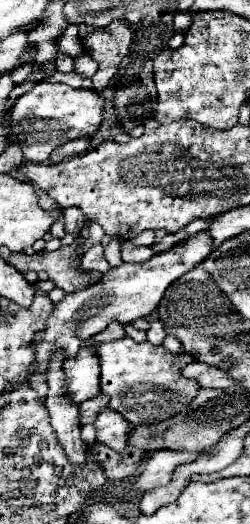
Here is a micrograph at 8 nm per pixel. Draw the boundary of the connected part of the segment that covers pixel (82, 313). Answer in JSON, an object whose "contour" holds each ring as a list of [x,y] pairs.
{"contour":[[[202,231],[202,233],[188,237],[182,243],[176,243],[172,249],[168,249],[164,253],[152,255],[148,261],[122,263],[120,267],[108,269],[104,273],[102,281],[98,281],[96,285],[90,285],[84,291],[68,293],[60,303],[56,303],[52,315],[48,317],[46,331],[40,331],[36,335],[36,339],[40,339],[40,341],[36,341],[32,345],[36,351],[36,361],[32,363],[30,371],[38,369],[38,371],[46,373],[48,359],[50,359],[52,351],[58,347],[62,347],[66,355],[76,355],[90,337],[104,331],[112,321],[132,323],[134,319],[152,315],[154,309],[160,305],[162,295],[168,289],[168,285],[172,285],[184,273],[188,273],[198,263],[208,259],[212,249],[214,249],[212,239],[208,239],[208,235],[204,235],[204,231]]]}

